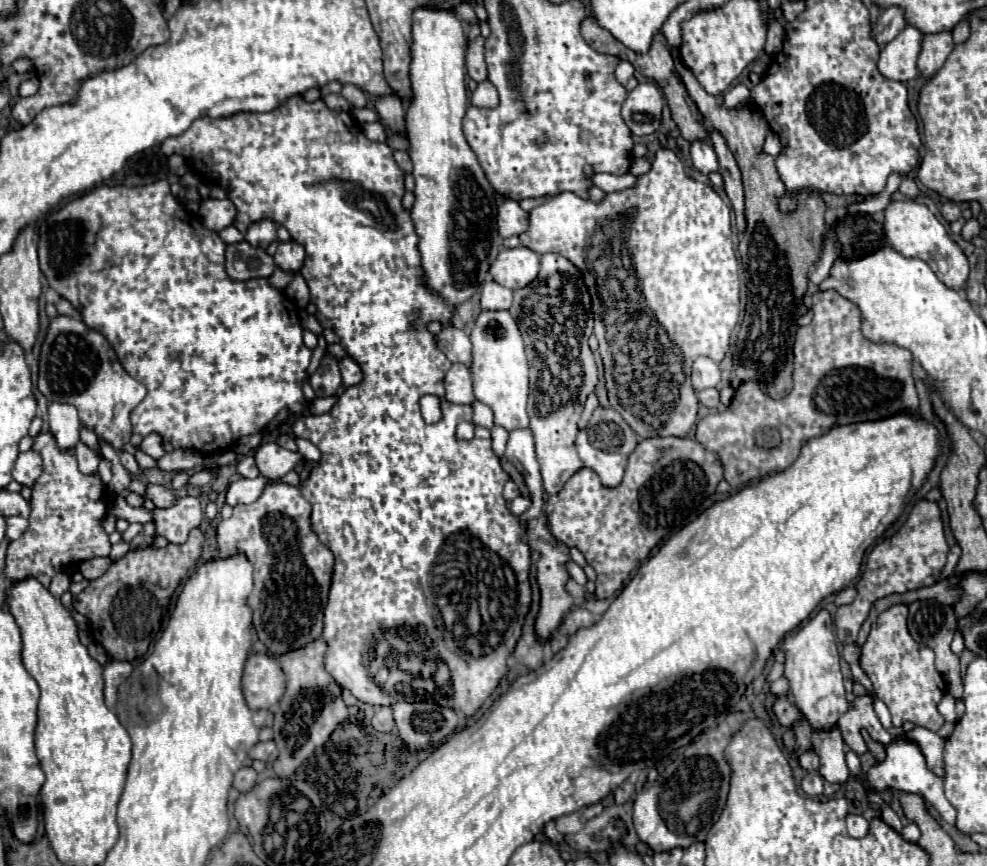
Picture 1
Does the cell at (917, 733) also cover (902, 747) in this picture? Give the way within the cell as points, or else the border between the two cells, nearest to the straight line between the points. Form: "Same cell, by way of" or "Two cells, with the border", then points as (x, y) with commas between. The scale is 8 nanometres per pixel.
Two cells, with the border (900, 733), (920, 746), (926, 757), (928, 768), (933, 770), (938, 776), (943, 777)

